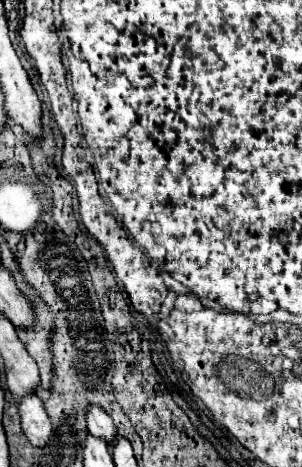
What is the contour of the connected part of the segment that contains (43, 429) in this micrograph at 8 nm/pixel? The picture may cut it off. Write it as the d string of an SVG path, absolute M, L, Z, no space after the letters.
M32 394L26 398L20 398L18 410L20 410L22 430L24 430L26 438L32 442L32 446L44 448L50 442L52 426L50 426L50 420L48 420L42 400Z

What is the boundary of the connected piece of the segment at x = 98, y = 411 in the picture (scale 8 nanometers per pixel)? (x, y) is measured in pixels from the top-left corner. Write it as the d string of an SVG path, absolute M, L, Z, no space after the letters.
M88 406L88 430L92 432L92 436L96 438L102 438L108 446L114 446L114 440L116 440L116 426L112 424L112 418L102 410L102 408L96 408L96 406Z

